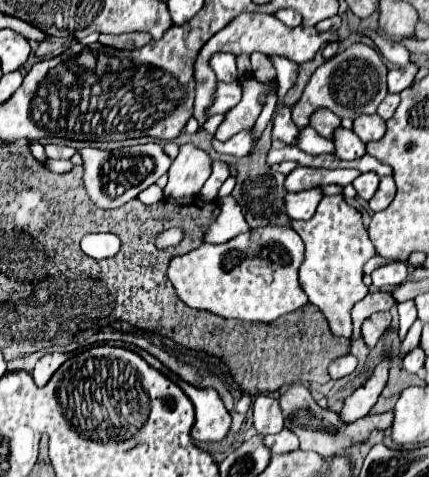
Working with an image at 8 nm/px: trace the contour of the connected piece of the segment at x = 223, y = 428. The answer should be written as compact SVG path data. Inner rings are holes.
M178 379L176 383L182 387L182 391L186 391L196 409L192 439L202 443L222 441L230 433L232 415L224 407L224 401L218 395L218 391L214 391L214 387L192 387L182 379Z

